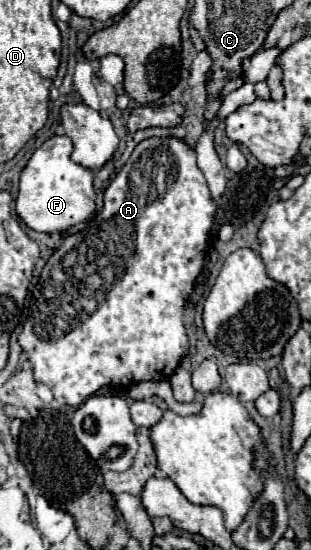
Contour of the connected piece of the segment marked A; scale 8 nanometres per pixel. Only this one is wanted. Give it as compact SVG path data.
M150 137L136 145L130 159L122 167L122 171L112 179L108 189L104 191L104 209L86 223L86 227L74 235L68 235L58 251L48 259L48 263L42 269L42 275L38 279L38 285L32 291L32 297L36 299L36 315L30 315L24 323L24 329L20 333L20 345L24 353L28 355L28 361L34 369L34 379L38 383L44 383L52 389L54 399L62 405L78 407L84 403L90 395L94 395L100 387L130 387L140 381L166 381L180 365L182 357L188 353L188 335L184 331L182 323L182 311L186 305L186 299L190 297L194 289L194 281L202 271L206 247L208 247L208 235L214 225L216 215L216 203L210 195L208 183L202 175L202 171L196 165L196 151L186 141L176 137Z

